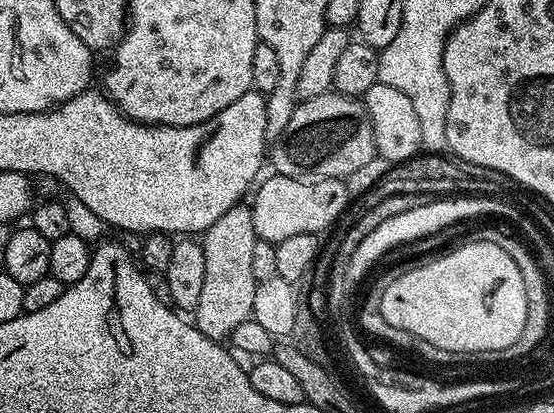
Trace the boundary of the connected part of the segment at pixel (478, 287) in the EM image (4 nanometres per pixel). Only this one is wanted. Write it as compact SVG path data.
M467 240L465 244L435 261L426 261L415 269L407 268L384 293L380 311L392 327L400 327L400 331L408 331L408 335L416 335L424 339L424 343L432 343L432 347L459 355L500 352L515 343L520 331L524 331L524 319L528 315L524 279L520 279L516 259L512 259L508 251L496 247L496 243Z

